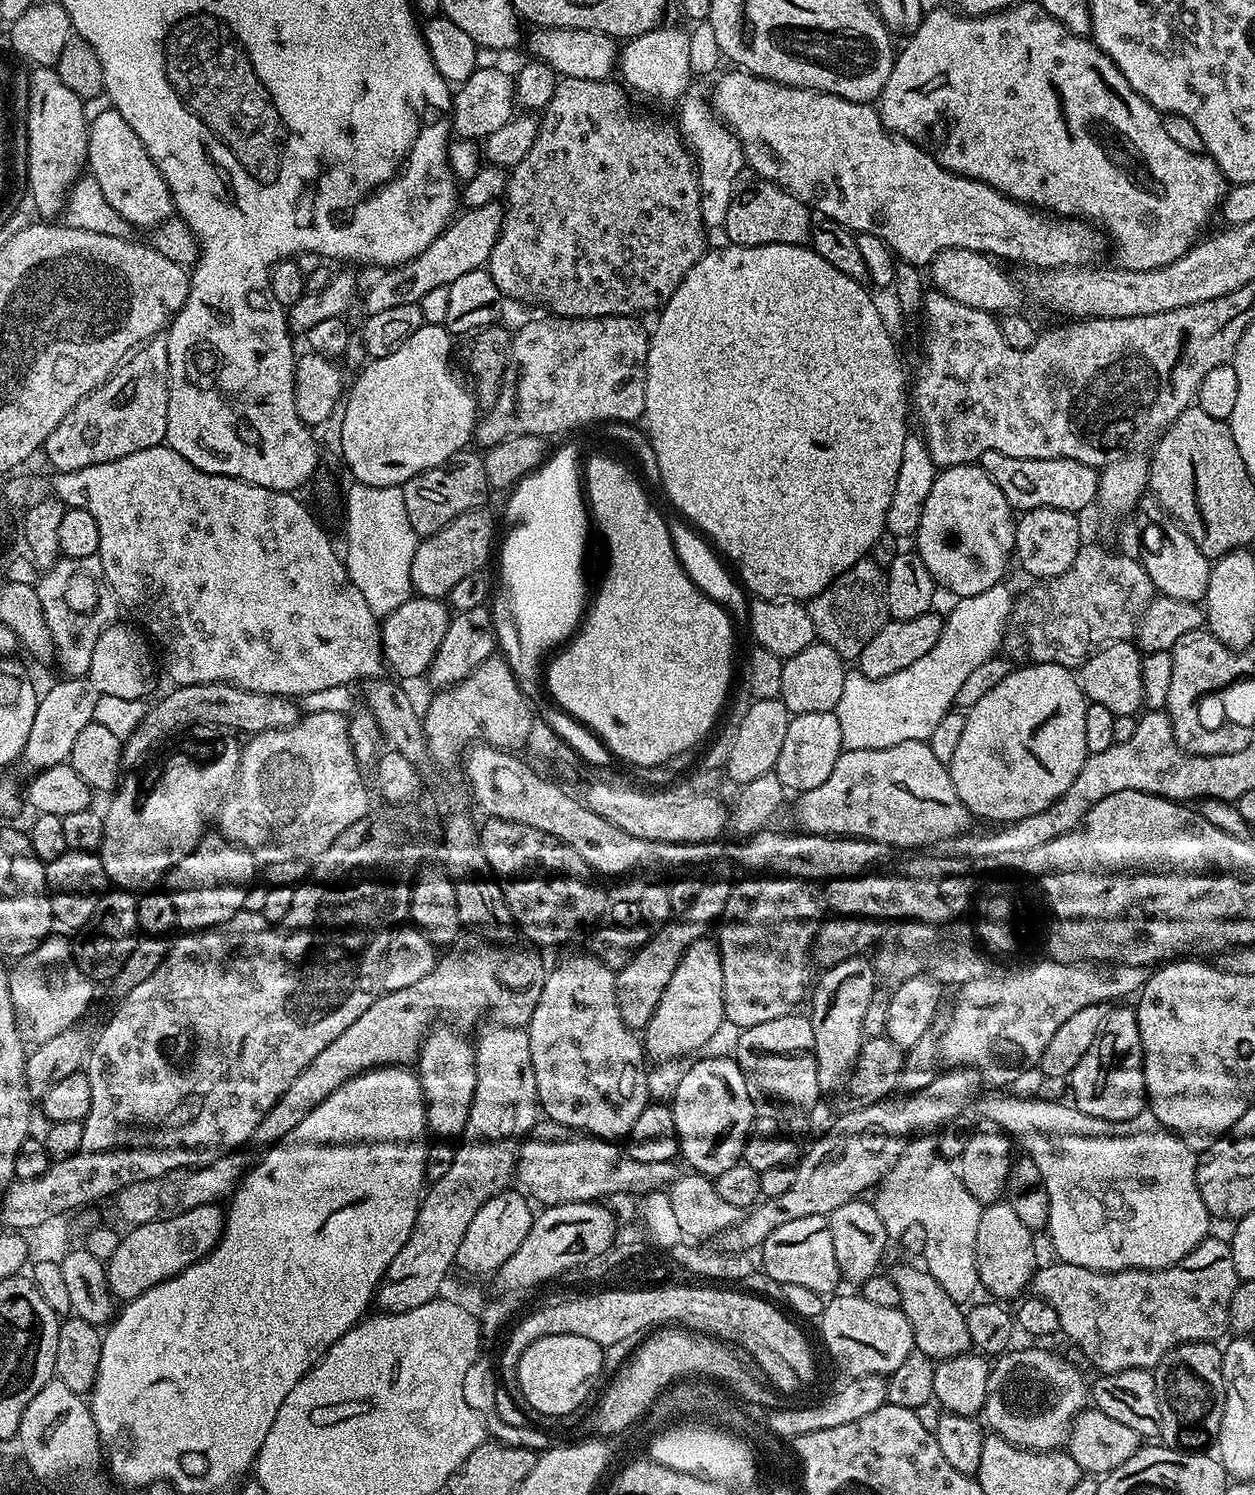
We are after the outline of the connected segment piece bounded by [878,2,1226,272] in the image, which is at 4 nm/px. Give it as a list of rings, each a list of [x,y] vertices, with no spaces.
[[[1017,2],[1013,8],[1004,8],[1000,12],[992,12],[989,16],[965,16],[945,6],[927,13],[918,30],[911,33],[907,40],[908,45],[901,52],[899,49],[895,53],[890,78],[886,78],[886,86],[879,94],[880,120],[888,127],[889,132],[895,132],[897,136],[904,136],[919,144],[946,170],[957,172],[959,176],[968,176],[971,180],[981,180],[1012,200],[1047,210],[1057,216],[1083,218],[1096,226],[1108,224],[1108,232],[1116,243],[1115,263],[1135,272],[1161,268],[1182,258],[1182,254],[1186,254],[1193,244],[1197,243],[1201,235],[1199,232],[1207,226],[1208,219],[1215,212],[1217,215],[1226,195],[1226,181],[1224,173],[1212,161],[1211,156],[1182,150],[1178,142],[1173,142],[1170,134],[1166,134],[1164,116],[1157,112],[1154,106],[1150,106],[1150,102],[1143,100],[1130,86],[1130,82],[1126,82],[1126,78],[1122,78],[1118,66],[1114,66],[1111,58],[1093,44],[1091,39],[1074,35],[1066,26],[1062,26],[1062,22],[1048,16],[1039,3]]]

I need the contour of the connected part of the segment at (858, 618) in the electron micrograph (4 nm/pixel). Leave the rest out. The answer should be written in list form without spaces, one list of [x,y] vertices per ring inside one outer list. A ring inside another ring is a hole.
[[[871,558],[854,562],[854,566],[850,566],[850,570],[846,570],[838,578],[834,578],[834,582],[830,582],[830,586],[826,586],[826,590],[822,590],[817,596],[807,601],[807,605],[810,622],[814,622],[817,641],[830,646],[830,650],[837,652],[846,662],[859,661],[862,650],[866,650],[870,638],[874,638],[874,634],[878,634],[878,630],[882,630],[882,626],[890,619],[888,614],[888,578],[885,569],[876,565]]]

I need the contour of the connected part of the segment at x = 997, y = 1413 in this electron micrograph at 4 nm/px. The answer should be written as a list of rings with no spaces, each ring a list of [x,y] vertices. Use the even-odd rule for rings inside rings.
[[[1016,1346],[995,1357],[991,1365],[982,1420],[1006,1442],[1034,1452],[1051,1452],[1067,1445],[1074,1418],[1089,1404],[1089,1385],[1070,1361],[1044,1348]]]

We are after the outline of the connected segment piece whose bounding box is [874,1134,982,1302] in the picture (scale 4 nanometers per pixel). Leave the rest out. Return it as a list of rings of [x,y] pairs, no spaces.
[[[924,1134],[913,1139],[905,1147],[898,1162],[884,1175],[875,1189],[874,1203],[878,1210],[878,1218],[882,1218],[882,1226],[886,1226],[889,1237],[898,1238],[903,1228],[918,1223],[926,1230],[925,1248],[922,1253],[922,1264],[926,1271],[936,1279],[938,1286],[950,1294],[957,1302],[971,1301],[972,1295],[980,1288],[980,1279],[976,1269],[976,1239],[978,1238],[978,1218],[981,1203],[966,1190],[966,1186],[958,1179],[958,1172],[949,1161],[940,1155],[936,1148],[935,1139]]]

